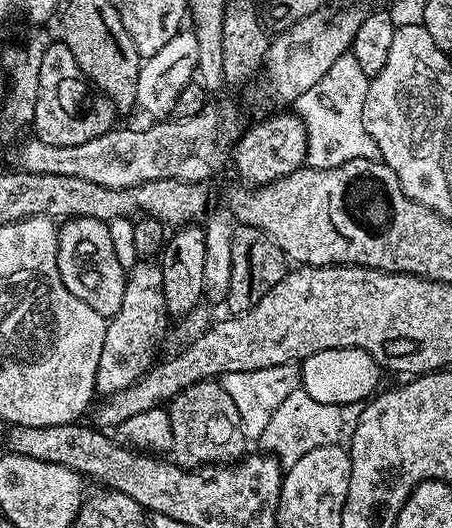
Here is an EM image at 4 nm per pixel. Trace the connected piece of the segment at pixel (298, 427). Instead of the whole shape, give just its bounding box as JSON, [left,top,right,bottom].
[258,387,341,468]

